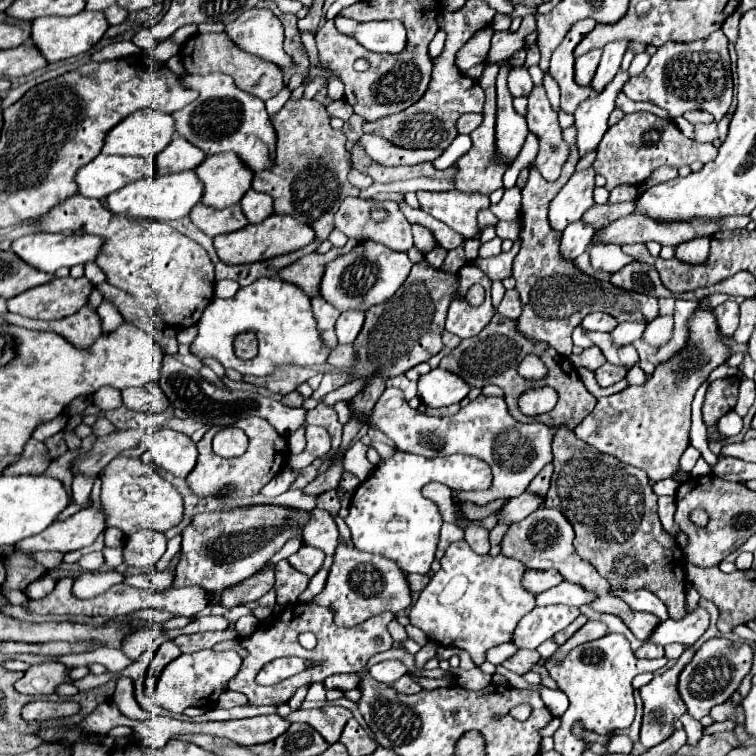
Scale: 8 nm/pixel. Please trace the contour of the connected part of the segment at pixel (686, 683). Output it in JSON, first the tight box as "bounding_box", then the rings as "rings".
{"bounding_box":[678,638,752,718],"rings":[[[712,638],[696,652],[694,660],[682,670],[678,690],[694,718],[702,718],[714,708],[714,704],[722,704],[730,700],[730,696],[740,686],[742,678],[750,672],[752,666],[752,648],[746,642],[730,642],[724,638]]]}

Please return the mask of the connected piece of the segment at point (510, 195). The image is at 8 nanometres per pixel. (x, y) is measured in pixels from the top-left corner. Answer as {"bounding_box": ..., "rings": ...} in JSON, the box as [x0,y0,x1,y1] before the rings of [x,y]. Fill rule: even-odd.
{"bounding_box":[490,186,521,220],"rings":[[[517,186],[506,189],[500,202],[491,204],[490,210],[500,220],[516,220],[520,216],[521,198],[521,189]]]}

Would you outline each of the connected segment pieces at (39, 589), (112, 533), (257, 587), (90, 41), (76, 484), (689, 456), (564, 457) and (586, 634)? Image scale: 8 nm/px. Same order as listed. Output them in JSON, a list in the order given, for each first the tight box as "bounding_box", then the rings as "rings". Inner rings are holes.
[{"bounding_box":[24,574,56,600],"rings":[[[46,574],[46,576],[42,576],[42,580],[30,584],[30,588],[26,588],[24,592],[26,592],[32,600],[38,600],[38,598],[48,596],[48,594],[54,590],[54,586],[56,586],[56,582]]]},{"bounding_box":[104,528,124,548],"rings":[[[108,528],[108,530],[104,532],[104,544],[110,546],[110,548],[122,546],[122,544],[124,544],[124,534],[122,534],[118,528]]]},{"bounding_box":[221,562,274,608],"rings":[[[266,562],[258,572],[254,572],[254,576],[246,578],[242,584],[232,586],[232,588],[224,588],[221,605],[230,608],[230,606],[238,606],[238,604],[244,604],[250,600],[258,600],[272,586],[274,586],[274,566]]]},{"bounding_box":[30,10,108,62],"rings":[[[82,10],[76,16],[64,18],[64,16],[46,16],[46,18],[38,18],[32,24],[32,36],[30,42],[40,48],[40,52],[46,56],[48,62],[58,62],[58,60],[66,60],[70,56],[78,56],[86,50],[90,50],[108,30],[108,22],[104,18],[104,12],[90,12],[90,10]]]},{"bounding_box":[72,474,94,504],"rings":[[[74,474],[74,480],[72,480],[72,498],[74,498],[76,504],[82,504],[82,502],[88,500],[92,484],[94,484],[94,476]]]},{"bounding_box":[680,446,700,472],"rings":[[[688,446],[680,458],[680,468],[686,472],[691,472],[698,458],[700,458],[700,452],[694,446]]]},{"bounding_box":[546,428,686,620],"rings":[[[556,428],[552,452],[554,474],[546,504],[560,508],[570,520],[576,532],[574,548],[578,556],[594,564],[608,580],[610,588],[646,588],[664,600],[672,620],[686,616],[684,552],[658,520],[658,496],[646,472],[590,448],[586,442],[578,440],[570,428]],[[614,580],[620,580],[620,584]]]},{"bounding_box":[552,620,608,660],"rings":[[[590,620],[590,622],[586,622],[586,624],[576,632],[576,636],[572,636],[566,644],[562,644],[552,658],[560,660],[560,656],[566,656],[566,652],[572,650],[574,646],[584,644],[584,642],[590,642],[590,640],[598,640],[598,638],[606,636],[606,632],[608,632],[608,628],[606,628],[604,622],[594,622],[594,620]]]}]

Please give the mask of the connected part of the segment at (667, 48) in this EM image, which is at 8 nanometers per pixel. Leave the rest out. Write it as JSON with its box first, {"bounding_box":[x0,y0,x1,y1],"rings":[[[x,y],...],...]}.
{"bounding_box":[622,30,734,122],"rings":[[[718,30],[700,42],[670,42],[660,46],[650,64],[638,76],[632,76],[622,92],[630,100],[650,100],[652,104],[668,110],[672,118],[678,118],[688,110],[706,110],[714,116],[716,122],[720,122],[730,108],[732,90],[734,84],[730,74],[728,40],[724,32]]]}

